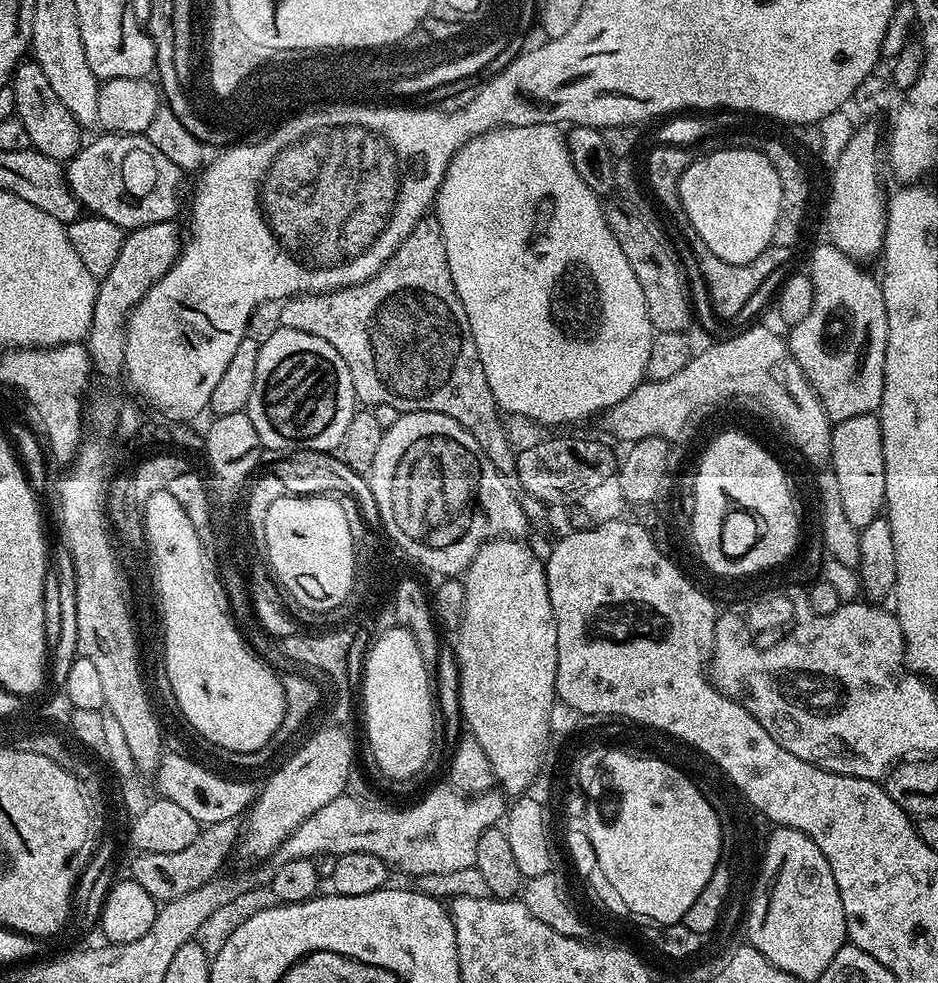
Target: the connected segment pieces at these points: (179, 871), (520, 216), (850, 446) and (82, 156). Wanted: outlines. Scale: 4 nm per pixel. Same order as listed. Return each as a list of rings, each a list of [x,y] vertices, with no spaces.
[[[232,819],[213,824],[205,824],[194,842],[177,853],[140,852],[133,855],[131,879],[146,890],[158,902],[167,902],[174,898],[182,898],[182,894],[190,894],[190,890],[198,890],[206,882],[217,879],[221,875],[224,863],[231,852],[237,851],[242,835],[242,824],[239,819]]]
[[[557,125],[491,128],[489,132],[463,144],[446,170],[440,195],[434,205],[434,215],[440,222],[450,274],[454,278],[458,298],[466,310],[466,318],[478,346],[478,358],[482,362],[482,370],[486,370],[486,382],[490,382],[496,403],[505,413],[525,416],[536,424],[572,424],[587,416],[599,417],[622,402],[622,398],[626,398],[626,394],[630,394],[645,379],[654,335],[650,314],[646,310],[646,294],[642,294],[642,286],[638,286],[638,278],[634,270],[630,270],[630,262],[626,262],[626,254],[606,222],[601,197],[590,190],[590,186],[582,182],[578,170],[574,170],[565,133]]]
[[[858,414],[839,421],[832,430],[830,468],[838,476],[843,513],[847,521],[861,530],[885,511],[886,466],[882,458],[882,426],[876,414]]]
[[[100,134],[97,140],[92,140],[89,144],[87,141],[80,151],[67,161],[66,175],[70,190],[76,196],[81,209],[87,210],[93,217],[109,219],[125,230],[150,226],[154,222],[175,221],[176,215],[180,212],[180,187],[186,178],[179,166],[170,162],[169,158],[152,145],[144,134],[139,136]]]

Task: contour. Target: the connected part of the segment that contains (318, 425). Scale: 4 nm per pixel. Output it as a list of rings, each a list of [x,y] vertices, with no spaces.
[[[282,327],[275,331],[263,337],[260,345],[258,370],[254,373],[254,394],[250,394],[246,409],[250,422],[254,422],[260,442],[273,446],[275,450],[286,448],[284,450],[335,453],[342,442],[342,434],[346,434],[346,426],[350,426],[350,418],[358,411],[350,366],[342,362],[342,354],[338,354],[330,342],[322,342],[322,338],[314,338],[314,334]]]

